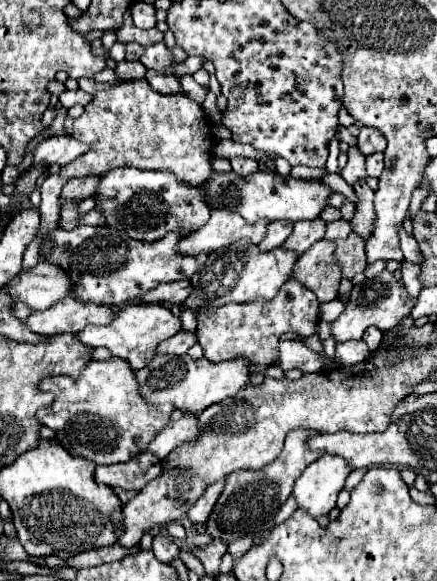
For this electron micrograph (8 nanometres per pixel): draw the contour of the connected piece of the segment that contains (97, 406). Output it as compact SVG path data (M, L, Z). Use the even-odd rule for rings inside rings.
M110 358L110 360L102 360L96 362L92 360L78 378L72 376L48 376L38 384L40 390L44 392L54 392L54 404L52 410L40 410L36 416L38 420L52 428L56 432L58 442L72 454L72 456L82 456L86 460L92 460L94 464L116 464L116 462L126 462L132 460L136 454L140 454L146 444L152 440L152 436L156 432L160 432L162 426L166 426L166 420L170 418L170 412L174 412L174 408L170 408L170 404L162 404L158 408L146 404L140 396L138 396L138 382L134 380L134 370L130 368L130 364L126 364L120 358Z

